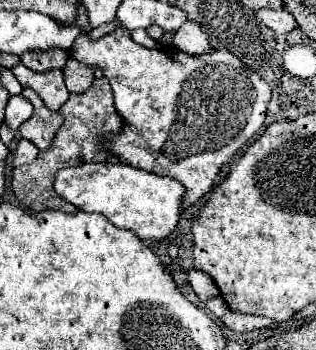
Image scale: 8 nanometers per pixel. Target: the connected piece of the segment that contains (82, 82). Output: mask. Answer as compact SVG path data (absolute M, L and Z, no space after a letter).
M68 56L62 72L64 72L64 82L70 94L82 94L94 80L94 70L78 62L74 56Z

